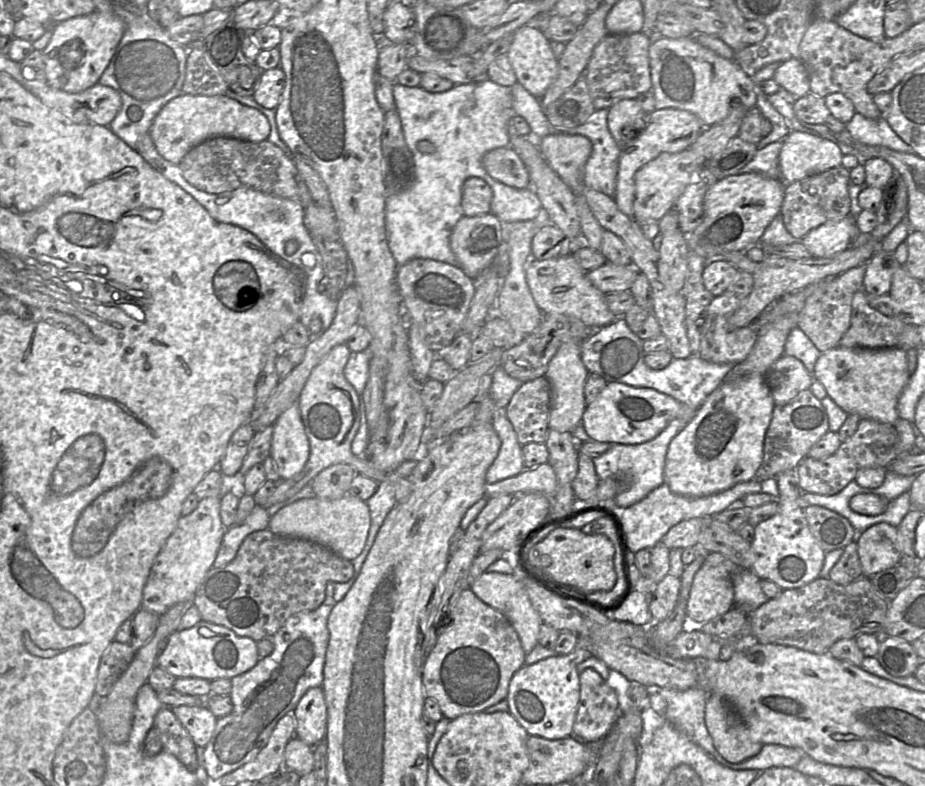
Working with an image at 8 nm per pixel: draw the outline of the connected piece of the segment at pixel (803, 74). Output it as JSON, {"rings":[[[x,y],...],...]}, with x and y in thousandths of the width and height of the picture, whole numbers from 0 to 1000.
{"rings":[[[855,74],[844,80],[835,101],[861,125],[876,117],[874,92],[864,74]]]}

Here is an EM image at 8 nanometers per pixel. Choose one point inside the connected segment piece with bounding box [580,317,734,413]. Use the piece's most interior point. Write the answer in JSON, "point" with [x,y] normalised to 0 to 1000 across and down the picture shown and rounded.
{"point":[664,448]}

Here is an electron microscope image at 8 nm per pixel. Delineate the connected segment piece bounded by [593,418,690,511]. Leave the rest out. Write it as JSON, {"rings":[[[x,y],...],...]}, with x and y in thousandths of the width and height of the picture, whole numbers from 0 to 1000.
{"rings":[[[730,532],[705,560],[693,565],[661,565],[659,570],[650,580],[642,583],[642,593],[646,608],[666,608],[678,615],[679,623],[668,628],[663,635],[663,645],[668,650],[679,646],[704,627],[719,613],[718,594],[723,565],[745,538],[746,534]]]}

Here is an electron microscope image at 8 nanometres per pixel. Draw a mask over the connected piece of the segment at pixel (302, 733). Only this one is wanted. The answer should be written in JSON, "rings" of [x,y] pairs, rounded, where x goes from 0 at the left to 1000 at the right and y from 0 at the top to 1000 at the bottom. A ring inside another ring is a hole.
{"rings":[[[348,874],[334,877],[317,903],[320,915],[319,936],[341,950],[352,938],[354,901]]]}

